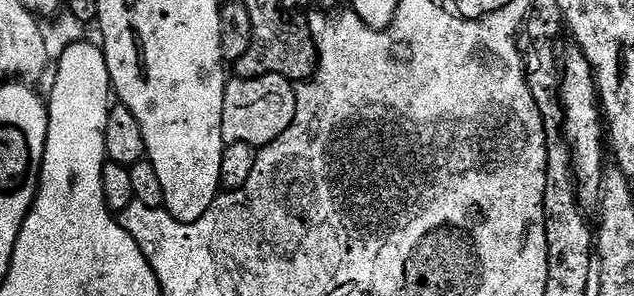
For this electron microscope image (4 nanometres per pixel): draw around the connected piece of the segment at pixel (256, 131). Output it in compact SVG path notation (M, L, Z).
M281 75L264 77L235 77L225 87L225 103L221 115L221 135L224 146L240 141L246 145L262 147L273 143L277 135L289 131L297 111L296 86Z

